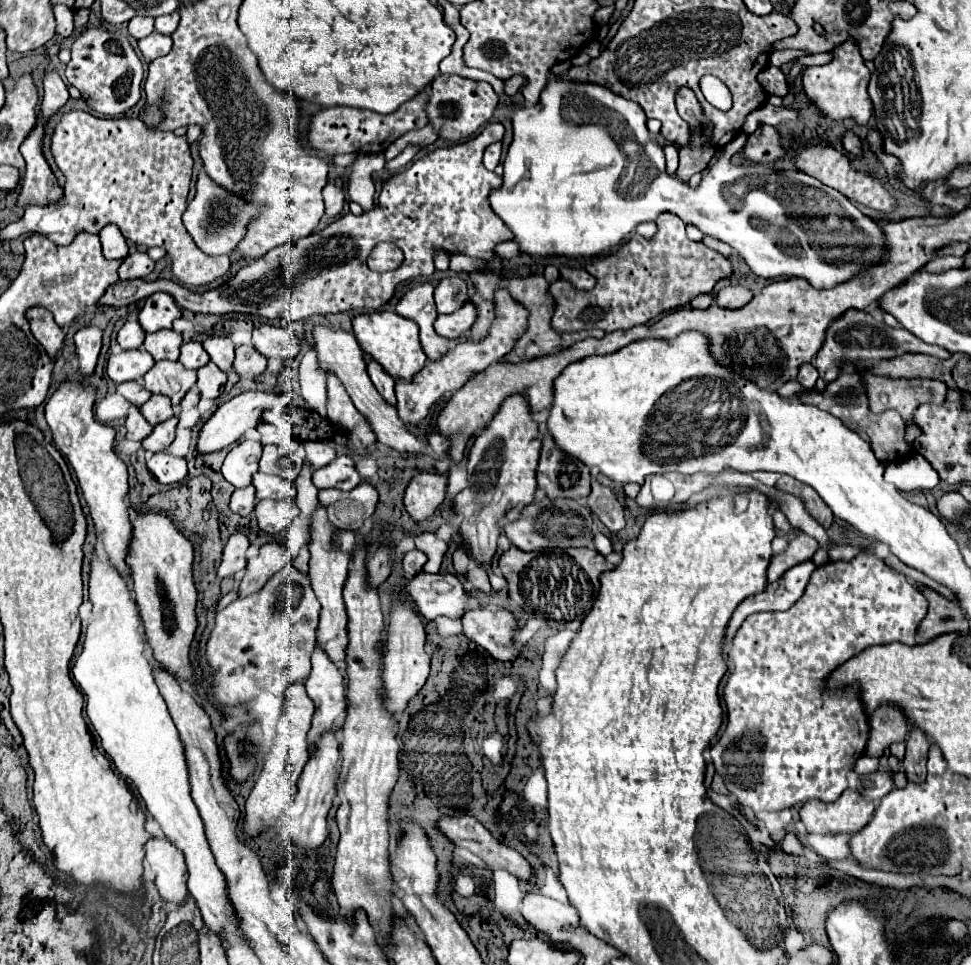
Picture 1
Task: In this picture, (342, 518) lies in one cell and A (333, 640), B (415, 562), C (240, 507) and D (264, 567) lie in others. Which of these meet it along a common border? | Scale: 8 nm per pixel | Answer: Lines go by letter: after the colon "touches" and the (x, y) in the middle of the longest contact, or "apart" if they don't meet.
A: touches (326, 515)
B: apart
C: apart
D: apart

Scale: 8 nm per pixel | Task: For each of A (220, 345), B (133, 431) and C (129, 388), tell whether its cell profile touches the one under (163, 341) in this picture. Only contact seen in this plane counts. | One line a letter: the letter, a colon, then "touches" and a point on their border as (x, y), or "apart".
A: apart
B: apart
C: apart

